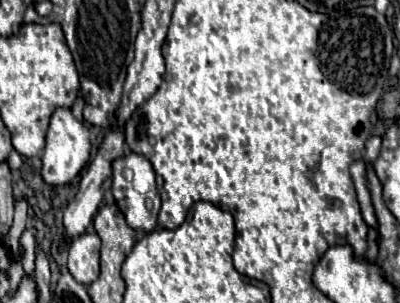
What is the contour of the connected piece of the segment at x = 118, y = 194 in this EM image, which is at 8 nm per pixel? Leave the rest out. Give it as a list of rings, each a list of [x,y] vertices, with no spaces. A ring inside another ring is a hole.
[[[125,154],[121,158],[115,158],[111,162],[113,168],[113,180],[111,180],[111,192],[113,198],[119,206],[119,210],[123,212],[127,224],[137,230],[137,232],[153,232],[157,228],[157,214],[161,208],[161,200],[159,200],[159,192],[157,192],[157,184],[155,184],[155,172],[151,162],[143,156],[143,154]]]

